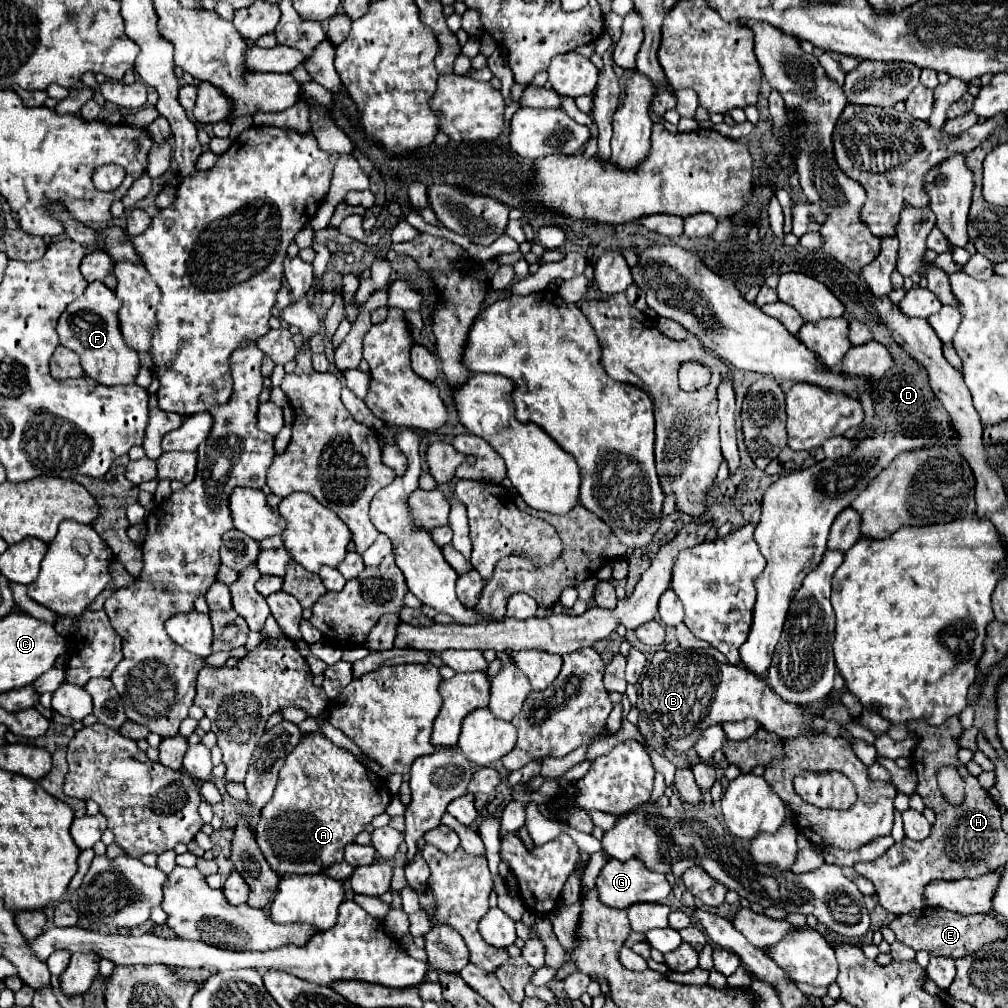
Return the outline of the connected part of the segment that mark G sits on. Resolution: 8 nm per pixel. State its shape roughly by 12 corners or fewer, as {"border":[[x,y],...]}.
{"border":[[609,860],[595,884],[599,902],[627,910],[671,894],[641,860]]}

